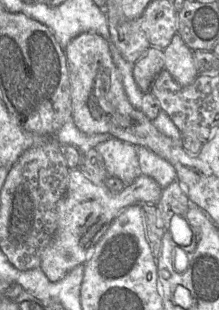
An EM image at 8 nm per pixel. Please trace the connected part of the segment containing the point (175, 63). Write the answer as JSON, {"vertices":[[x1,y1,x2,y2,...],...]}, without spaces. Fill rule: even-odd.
{"vertices":[[178,33,163,51,164,69,173,79,181,86,193,83,200,74,194,61,194,51,185,44]]}

